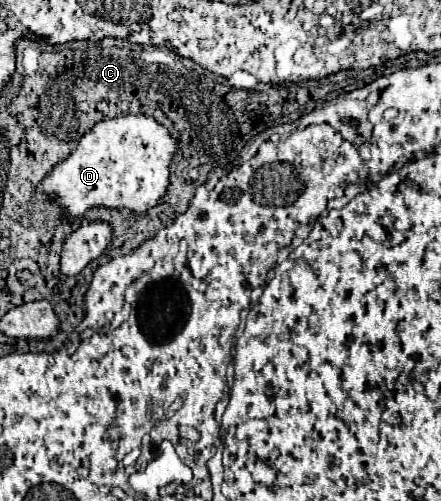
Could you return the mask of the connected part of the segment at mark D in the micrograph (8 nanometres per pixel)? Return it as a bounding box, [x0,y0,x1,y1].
[36,113,178,223]

